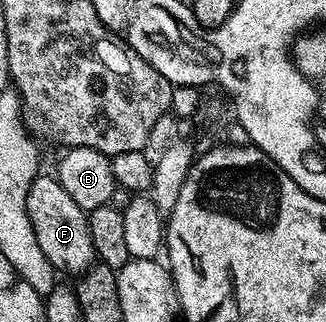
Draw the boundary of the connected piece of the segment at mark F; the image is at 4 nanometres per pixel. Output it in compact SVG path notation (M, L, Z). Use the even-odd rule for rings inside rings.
M38 173L27 194L27 214L35 228L35 236L39 240L39 248L43 248L43 256L51 260L53 269L62 275L80 276L88 272L98 261L95 244L91 238L89 215L67 196L60 182L52 173Z

